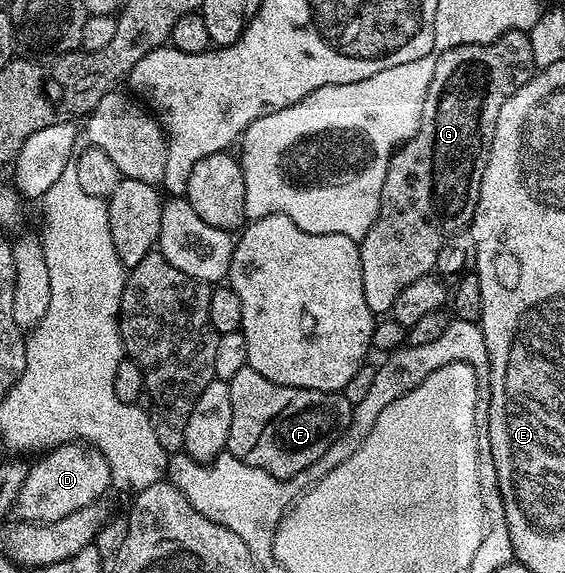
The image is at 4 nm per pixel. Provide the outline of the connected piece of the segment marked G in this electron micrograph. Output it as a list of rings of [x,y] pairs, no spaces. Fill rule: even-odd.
[[[523,30],[506,32],[488,44],[462,44],[450,48],[438,53],[435,61],[437,70],[433,70],[433,82],[429,82],[427,87],[417,134],[393,154],[385,174],[385,186],[381,186],[377,218],[369,234],[358,241],[365,302],[376,314],[390,313],[393,302],[397,302],[397,294],[401,294],[409,282],[432,275],[441,246],[445,246],[450,236],[466,229],[474,221],[481,178],[485,174],[493,130],[497,126],[497,114],[501,114],[501,106],[505,106],[507,99],[531,81],[537,71],[533,46],[528,33]]]

